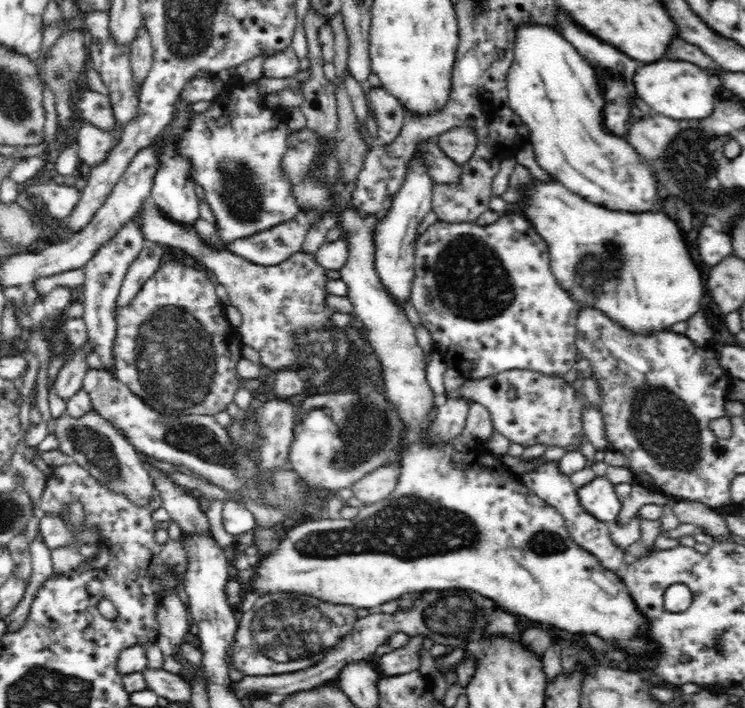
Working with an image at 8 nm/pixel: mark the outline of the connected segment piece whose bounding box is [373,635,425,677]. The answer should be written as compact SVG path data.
M421 635L410 637L403 647L377 656L373 662L381 676L396 676L418 670L420 668L420 646L424 639Z

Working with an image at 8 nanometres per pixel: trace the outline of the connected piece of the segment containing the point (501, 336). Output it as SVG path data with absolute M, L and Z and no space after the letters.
M504 214L490 226L476 226L476 223L446 223L437 221L427 229L424 234L417 238L414 250L414 282L410 300L416 307L424 325L432 335L436 349L441 356L446 358L456 368L467 382L480 380L494 373L504 372L512 369L532 369L536 372L554 376L558 373L566 374L574 369L577 363L577 316L576 308L578 302L570 296L570 293L557 280L556 274L552 271L552 257L550 256L549 244L542 239L541 233L529 222L524 220L522 215Z

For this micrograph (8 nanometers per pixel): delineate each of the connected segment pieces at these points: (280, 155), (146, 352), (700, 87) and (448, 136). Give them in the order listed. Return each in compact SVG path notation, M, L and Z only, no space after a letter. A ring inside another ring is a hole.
M235 77L228 86L225 87L215 98L210 101L210 108L200 113L190 113L185 118L185 123L179 125L179 129L170 136L172 140L172 150L176 152L176 155L181 155L188 161L189 172L191 173L190 178L200 184L204 188L205 200L211 211L214 213L216 222L216 238L220 238L220 242L236 242L238 239L245 239L253 234L260 233L274 226L286 224L286 222L299 219L300 210L298 210L297 197L293 193L293 183L290 180L289 175L284 169L284 157L286 152L289 151L289 134L291 130L288 128L288 109L284 107L266 108L263 105L263 101L266 100L265 94L260 92L258 88L259 80L244 80L244 78Z
M166 261L143 285L138 291L138 294L134 297L134 300L122 306L116 310L115 314L115 337L113 340L111 348L111 358L112 358L112 372L114 372L115 377L126 386L130 387L132 393L142 397L142 401L147 402L148 405L153 406L154 409L162 413L173 413L174 411L190 411L192 413L197 412L216 412L218 408L224 408L224 406L218 406L218 402L230 402L233 401L234 393L239 388L246 388L252 392L257 390L259 381L255 380L240 380L236 375L236 366L238 366L238 361L240 357L243 356L244 344L239 336L238 329L233 327L228 323L225 315L225 307L218 300L218 296L214 293L214 281L210 281L210 277L206 274L206 270L197 270L194 267L188 267L184 263L171 261ZM230 386L230 398L216 398L220 394L226 394L226 392L220 392L220 390L226 390ZM204 400L208 402L206 410L204 408L198 408L204 404Z
M662 57L657 61L639 64L634 73L634 87L636 96L644 100L654 113L676 120L702 120L714 112L714 98L722 84L697 64Z
M451 128L436 136L439 148L456 164L465 163L475 152L475 135L471 128Z

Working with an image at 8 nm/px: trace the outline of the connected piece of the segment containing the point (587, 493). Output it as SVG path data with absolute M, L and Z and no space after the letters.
M596 476L576 489L580 504L586 511L612 526L615 526L623 505L615 493L614 485L605 476Z

